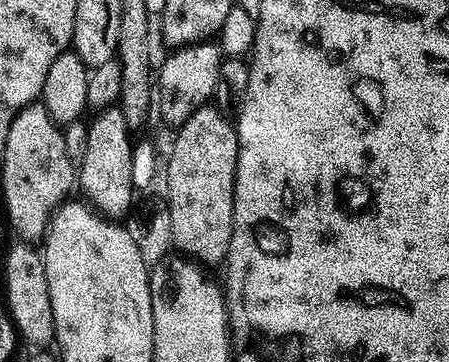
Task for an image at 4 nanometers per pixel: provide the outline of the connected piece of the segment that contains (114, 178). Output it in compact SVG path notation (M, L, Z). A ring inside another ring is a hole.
M113 104L101 109L97 114L100 115L93 122L87 123L86 152L82 156L82 164L78 167L78 186L79 189L80 186L84 189L83 197L101 215L112 220L120 220L131 208L132 194L134 195L130 176L134 142L133 139L128 139L130 131L119 105Z

